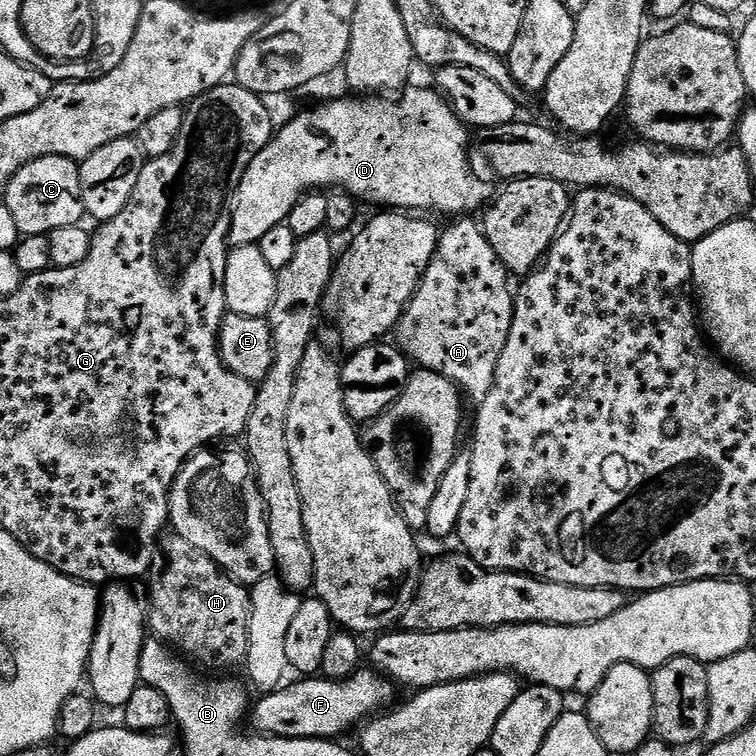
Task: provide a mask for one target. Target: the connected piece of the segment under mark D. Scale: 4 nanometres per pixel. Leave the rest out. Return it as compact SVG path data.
M409 87L399 98L381 98L379 95L372 94L367 98L352 98L356 100L332 100L329 104L320 104L317 108L312 108L309 112L304 112L301 116L294 117L289 124L284 124L281 128L279 125L278 131L273 135L269 144L256 155L254 162L250 162L250 166L238 186L234 203L232 204L232 229L228 235L229 245L232 248L241 248L247 244L259 244L262 234L266 234L269 230L274 230L274 226L287 221L290 210L294 210L294 206L299 202L301 196L317 190L343 190L347 195L356 197L357 201L365 202L364 200L369 200L372 204L384 204L380 206L388 210L415 210L420 214L428 214L428 211L433 208L436 212L445 212L446 215L452 216L448 218L460 218L465 214L476 214L472 213L476 211L479 213L493 199L494 191L492 192L491 186L486 181L479 180L479 178L484 178L477 175L474 168L474 173L472 173L472 168L468 165L468 152L470 156L470 144L468 148L469 125L460 119L452 105L444 99L443 95L435 87L411 88Z

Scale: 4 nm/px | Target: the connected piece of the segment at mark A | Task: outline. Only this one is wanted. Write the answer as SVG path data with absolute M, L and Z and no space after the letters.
M457 219L449 223L452 225L448 229L445 227L441 231L430 266L424 271L411 302L396 323L394 340L401 352L415 363L417 360L420 368L428 368L431 372L442 374L447 380L453 380L467 399L469 396L474 402L481 402L494 386L498 362L506 350L506 340L510 338L512 320L516 316L516 298L514 284L512 288L508 281L508 267L494 252L494 246L488 241L483 227L472 220L475 219Z

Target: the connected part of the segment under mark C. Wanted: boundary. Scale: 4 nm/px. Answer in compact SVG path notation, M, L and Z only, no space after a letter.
M47 156L22 166L22 170L14 174L2 202L10 214L14 214L14 222L18 222L21 237L42 236L62 226L80 224L86 213L77 161L61 156Z

